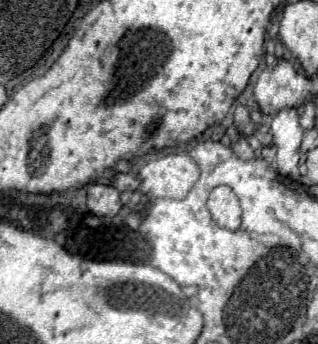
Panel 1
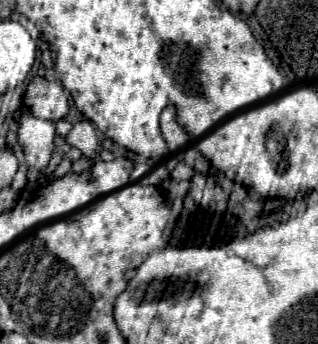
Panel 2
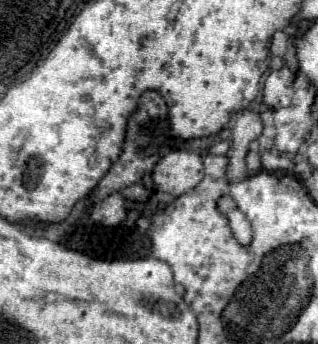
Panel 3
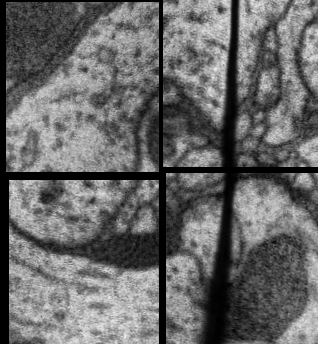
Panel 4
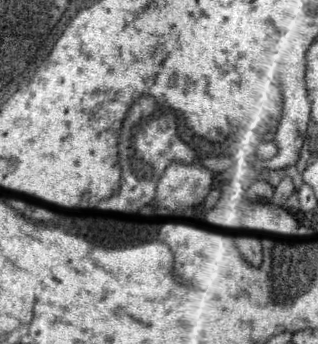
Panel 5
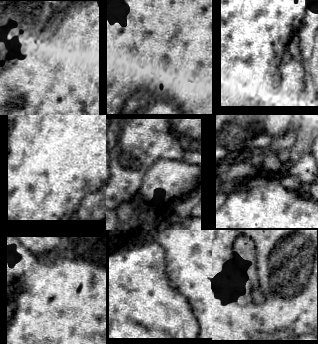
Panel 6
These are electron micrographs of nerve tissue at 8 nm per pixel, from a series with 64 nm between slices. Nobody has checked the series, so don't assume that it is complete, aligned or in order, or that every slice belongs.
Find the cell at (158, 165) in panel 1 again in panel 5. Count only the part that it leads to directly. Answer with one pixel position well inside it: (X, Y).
(181, 186)

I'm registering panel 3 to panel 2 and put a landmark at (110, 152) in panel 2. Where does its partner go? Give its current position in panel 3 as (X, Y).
(219, 140)

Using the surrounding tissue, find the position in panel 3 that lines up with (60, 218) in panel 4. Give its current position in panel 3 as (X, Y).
(38, 207)

